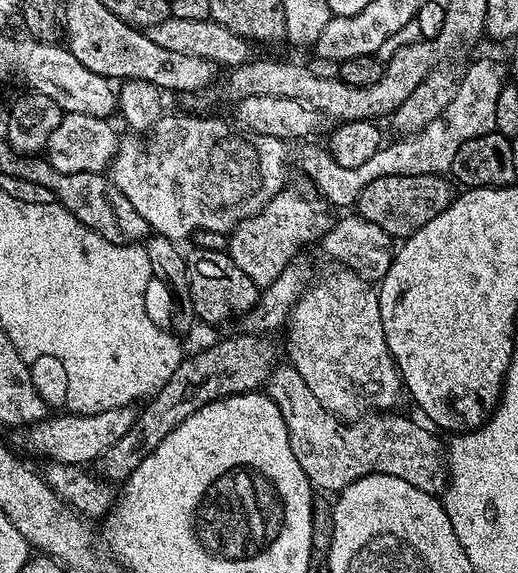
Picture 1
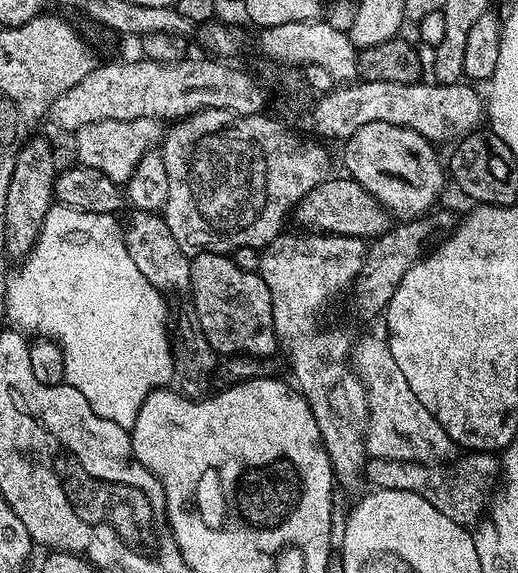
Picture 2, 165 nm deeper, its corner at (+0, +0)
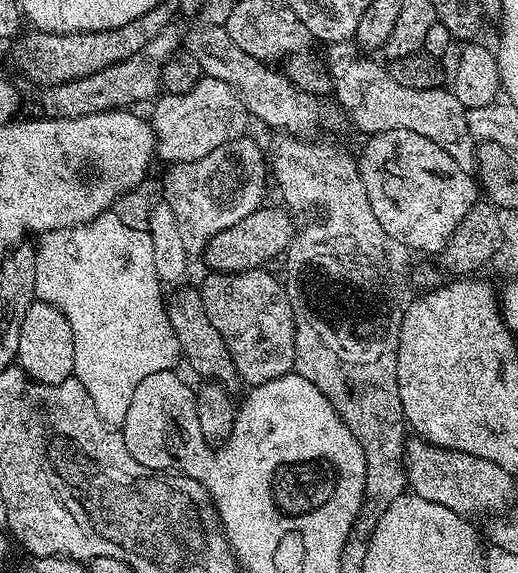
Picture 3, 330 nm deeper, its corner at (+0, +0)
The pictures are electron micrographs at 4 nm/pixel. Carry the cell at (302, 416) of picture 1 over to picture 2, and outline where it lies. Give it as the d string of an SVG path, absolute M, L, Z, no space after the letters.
M469 451L467 454L457 455L451 462L443 464L369 459L364 466L364 475L367 483L372 483L369 485L373 489L410 490L414 494L426 498L426 502L430 502L430 506L442 510L442 514L446 514L446 518L450 518L450 522L472 526L485 515L486 509L497 491L498 481L502 476L502 464L493 453Z

